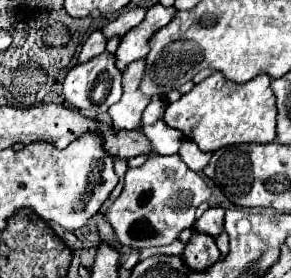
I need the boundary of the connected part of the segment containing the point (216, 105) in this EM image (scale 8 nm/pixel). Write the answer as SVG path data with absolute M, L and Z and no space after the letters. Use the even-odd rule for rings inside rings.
M213 72L195 88L183 94L165 110L165 124L179 130L187 140L193 140L203 152L215 152L223 146L241 142L273 142L275 140L275 96L269 76L255 76L245 84L227 80L221 72Z

